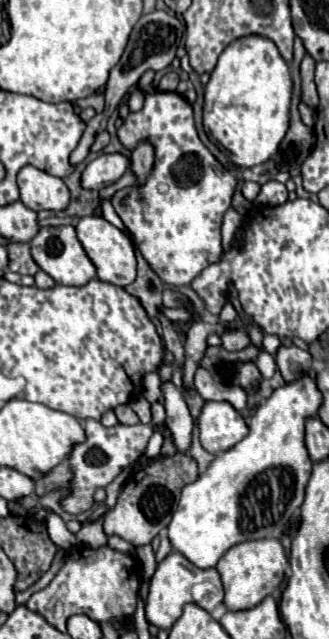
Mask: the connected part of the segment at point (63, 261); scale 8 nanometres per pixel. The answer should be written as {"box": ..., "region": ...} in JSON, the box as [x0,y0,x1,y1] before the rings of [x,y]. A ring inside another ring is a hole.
{"box":[30,226,96,286],"region":[[[50,226],[50,228],[42,228],[32,238],[30,248],[32,248],[34,262],[46,274],[50,274],[58,284],[62,284],[62,286],[84,286],[92,278],[96,278],[96,266],[92,264],[92,260],[88,258],[88,254],[84,252],[80,240],[76,238],[74,226],[54,226],[54,228]]]}

